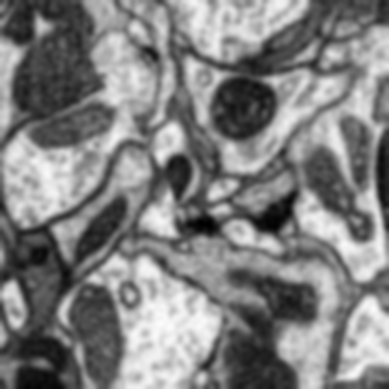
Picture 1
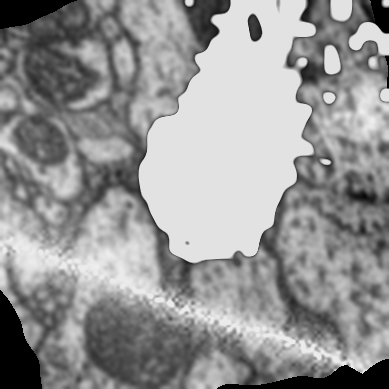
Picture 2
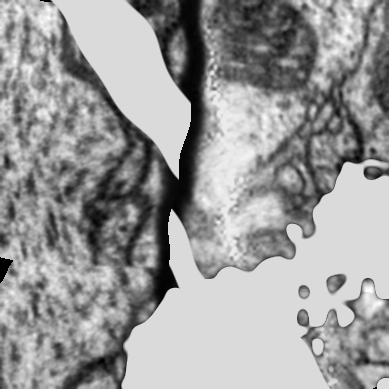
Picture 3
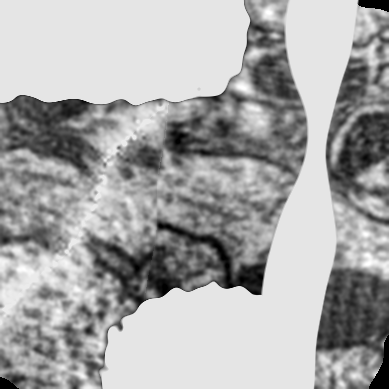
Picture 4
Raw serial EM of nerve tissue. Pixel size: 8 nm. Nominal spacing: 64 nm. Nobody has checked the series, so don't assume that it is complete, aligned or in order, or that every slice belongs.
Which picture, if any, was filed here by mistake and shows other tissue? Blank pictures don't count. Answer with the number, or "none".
1

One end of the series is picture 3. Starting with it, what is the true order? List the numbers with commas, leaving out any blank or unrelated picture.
3, 2, 4

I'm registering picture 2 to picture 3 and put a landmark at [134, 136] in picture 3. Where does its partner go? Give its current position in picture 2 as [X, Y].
[271, 255]

